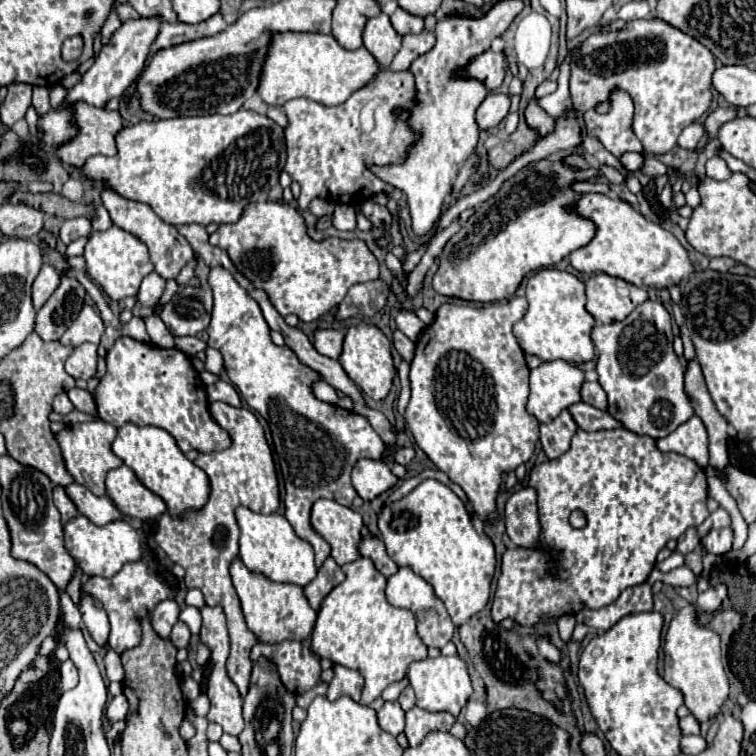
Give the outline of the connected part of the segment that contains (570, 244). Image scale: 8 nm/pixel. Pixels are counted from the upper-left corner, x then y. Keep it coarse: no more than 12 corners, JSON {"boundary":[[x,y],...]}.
{"boundary":[[521,169],[439,255],[433,289],[503,301],[527,273],[587,245],[569,185],[599,175]]}

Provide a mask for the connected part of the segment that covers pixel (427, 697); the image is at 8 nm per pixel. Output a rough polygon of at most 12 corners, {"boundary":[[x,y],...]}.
{"boundary":[[457,655],[409,665],[417,707],[457,717],[473,693]]}

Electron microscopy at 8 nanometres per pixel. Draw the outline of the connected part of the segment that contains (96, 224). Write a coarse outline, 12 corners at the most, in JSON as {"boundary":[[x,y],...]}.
{"boundary":[[102,204],[95,206],[92,231],[105,231],[113,225]]}

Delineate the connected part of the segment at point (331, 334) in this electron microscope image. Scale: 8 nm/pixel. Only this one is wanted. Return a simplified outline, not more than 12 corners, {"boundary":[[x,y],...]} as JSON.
{"boundary":[[317,329],[313,345],[321,355],[341,355],[343,331]]}

